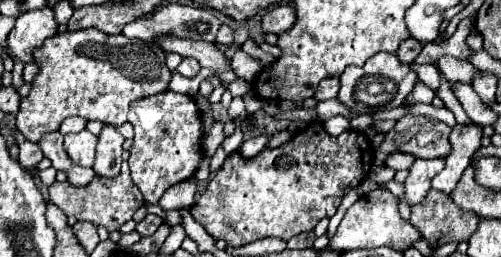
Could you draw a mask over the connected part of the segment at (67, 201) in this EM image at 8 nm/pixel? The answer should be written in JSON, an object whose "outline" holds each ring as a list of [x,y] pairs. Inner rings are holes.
{"outline":[[[127,161],[122,162],[122,170],[116,178],[100,178],[96,174],[88,186],[72,186],[70,182],[56,180],[48,188],[48,194],[50,194],[50,202],[60,206],[60,210],[66,216],[76,216],[76,220],[80,220],[80,222],[92,222],[94,226],[104,226],[108,232],[120,230],[120,226],[124,222],[128,222],[132,218],[132,214],[144,204],[140,190],[136,190],[136,186],[132,182]]]}

